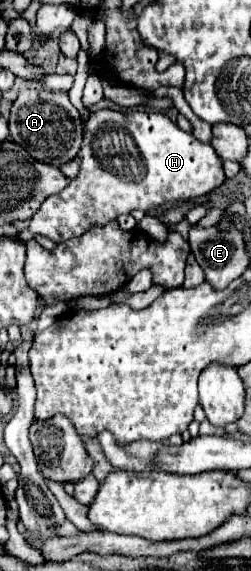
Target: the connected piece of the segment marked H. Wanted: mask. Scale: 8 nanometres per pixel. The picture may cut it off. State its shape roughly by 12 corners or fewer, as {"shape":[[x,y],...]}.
{"shape":[[99,110],[81,172],[17,234],[65,242],[209,194],[215,150],[161,112]]}

